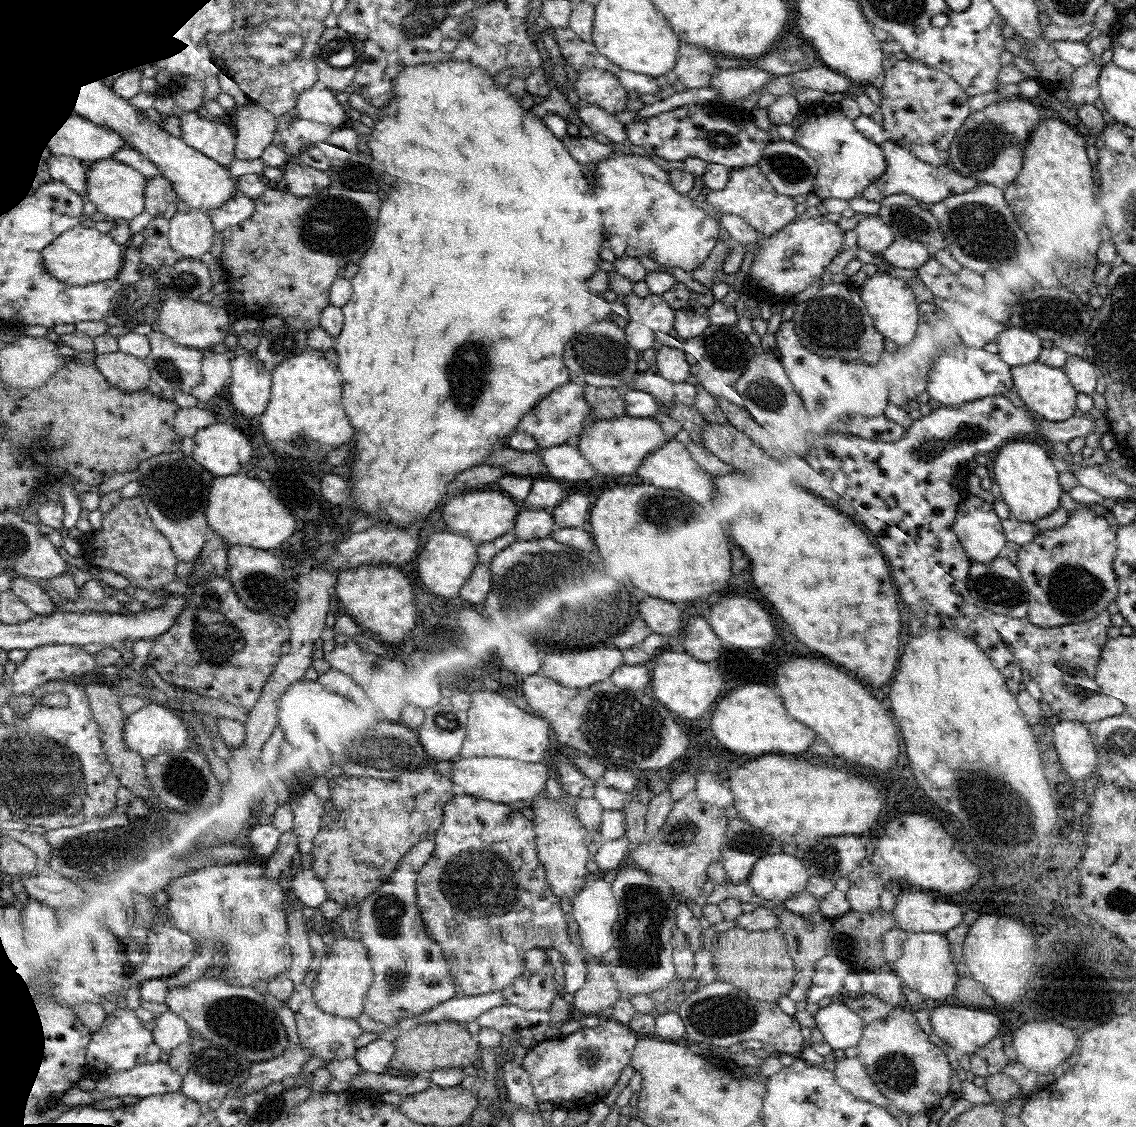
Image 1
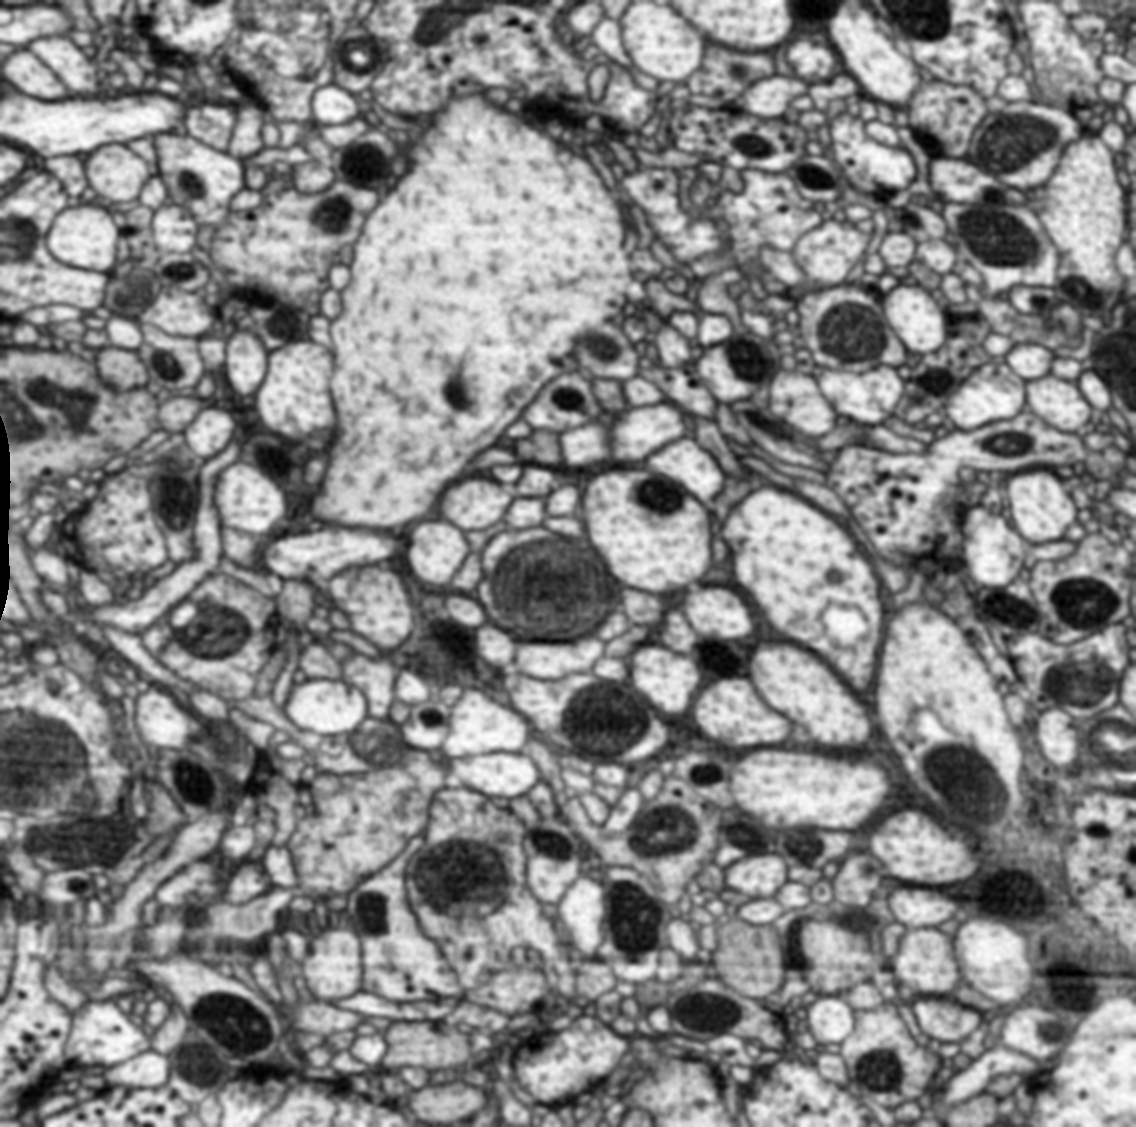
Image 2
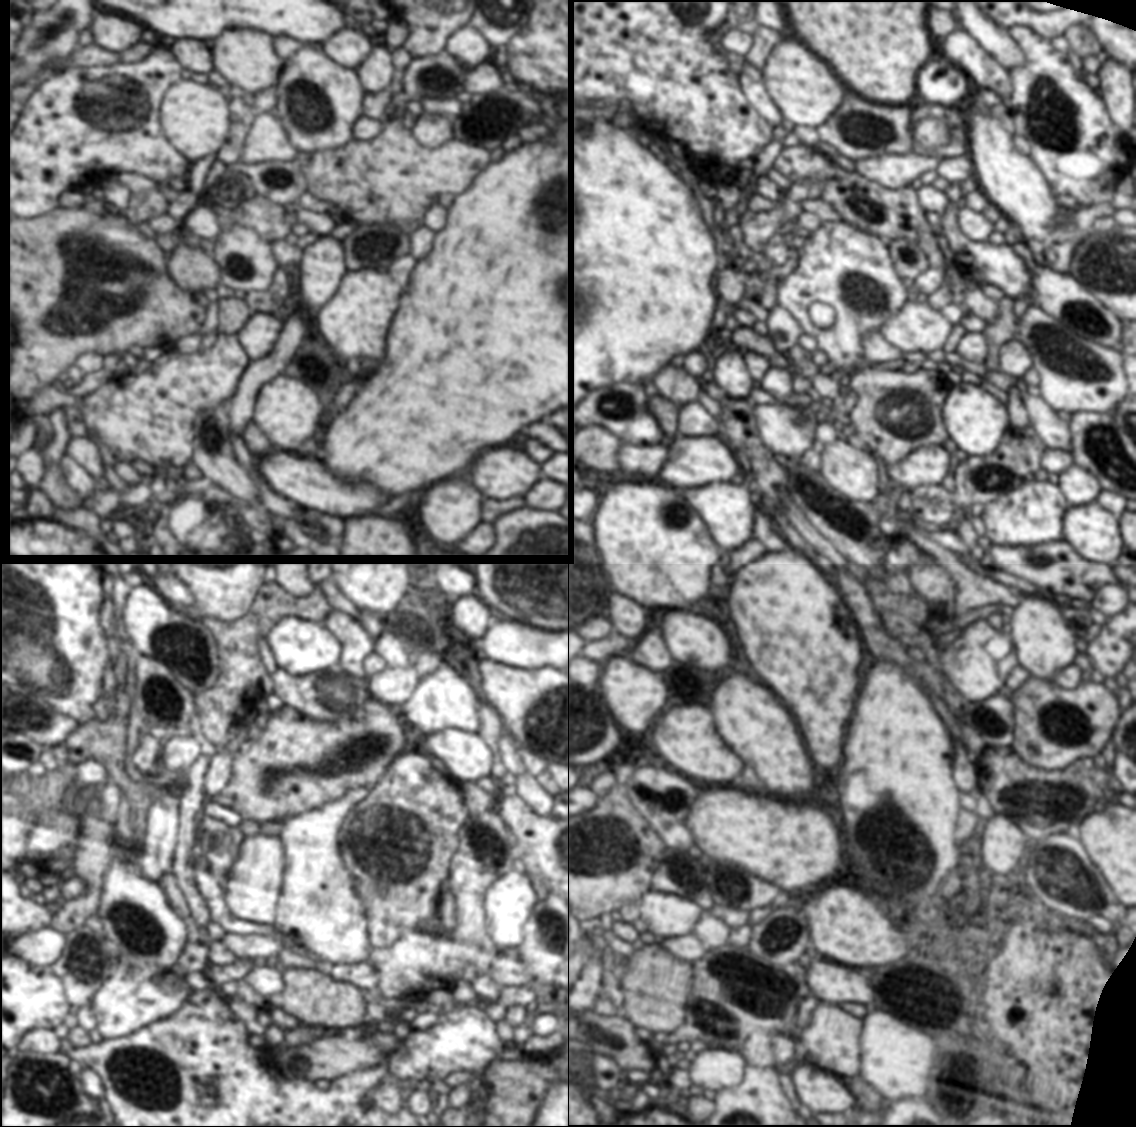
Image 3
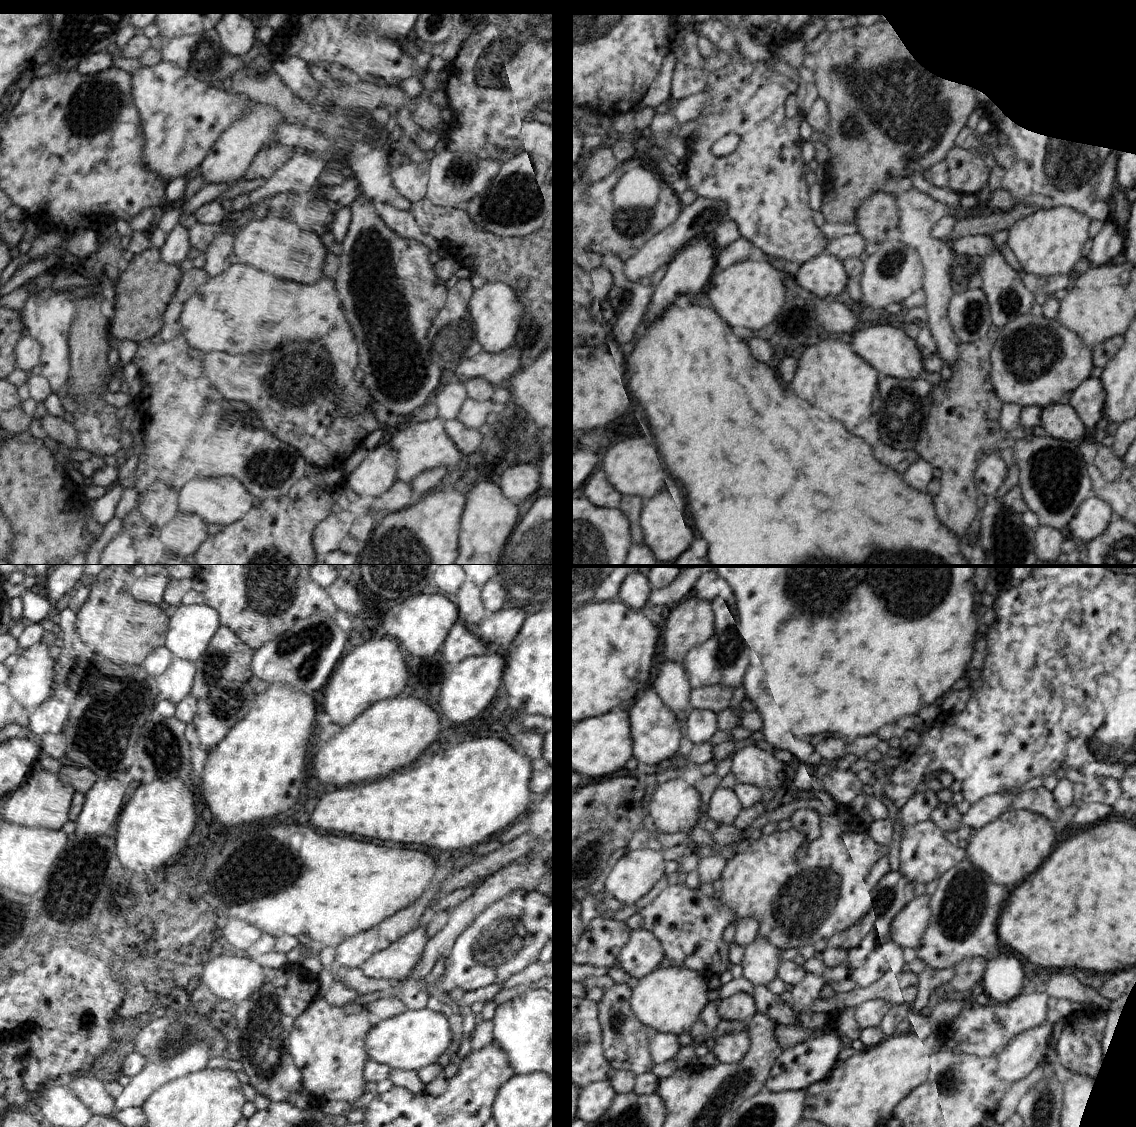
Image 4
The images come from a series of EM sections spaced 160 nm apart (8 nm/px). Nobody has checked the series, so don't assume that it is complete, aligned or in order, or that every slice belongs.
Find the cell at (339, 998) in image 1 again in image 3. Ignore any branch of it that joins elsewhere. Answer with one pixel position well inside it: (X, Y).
(257, 880)

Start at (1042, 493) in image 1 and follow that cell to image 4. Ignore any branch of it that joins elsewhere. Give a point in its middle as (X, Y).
(410, 1039)

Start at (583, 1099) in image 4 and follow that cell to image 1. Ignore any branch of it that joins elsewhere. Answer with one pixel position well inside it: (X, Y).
(1016, 347)

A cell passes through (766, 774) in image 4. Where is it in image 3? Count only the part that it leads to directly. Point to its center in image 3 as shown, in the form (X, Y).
(730, 371)

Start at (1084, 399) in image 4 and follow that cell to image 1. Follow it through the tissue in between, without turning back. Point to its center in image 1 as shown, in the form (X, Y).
(216, 138)

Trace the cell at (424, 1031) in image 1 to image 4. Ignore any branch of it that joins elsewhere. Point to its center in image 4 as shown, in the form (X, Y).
(144, 290)

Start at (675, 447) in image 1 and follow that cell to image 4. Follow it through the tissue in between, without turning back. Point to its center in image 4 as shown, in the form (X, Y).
(601, 744)

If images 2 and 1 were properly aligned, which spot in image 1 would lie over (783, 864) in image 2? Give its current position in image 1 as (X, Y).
(801, 869)

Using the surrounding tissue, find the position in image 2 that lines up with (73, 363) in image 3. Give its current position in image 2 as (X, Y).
(31, 503)

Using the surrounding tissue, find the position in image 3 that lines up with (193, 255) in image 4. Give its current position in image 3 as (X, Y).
(280, 961)

